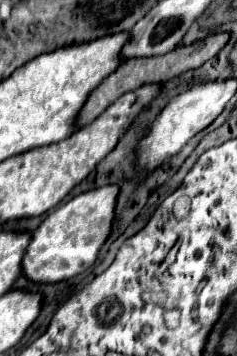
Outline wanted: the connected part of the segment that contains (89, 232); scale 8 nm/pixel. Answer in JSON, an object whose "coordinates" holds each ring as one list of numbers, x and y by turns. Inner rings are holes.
{"coordinates":[[107,185,101,189,85,191,53,209,31,235,31,243,21,263,23,277,35,285,53,285,89,269,95,263,101,245,109,237,117,193,117,185]]}

